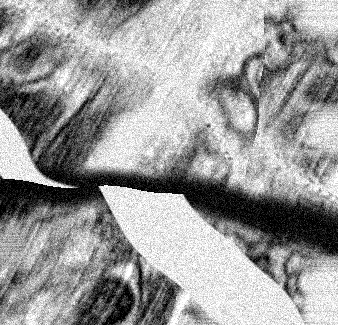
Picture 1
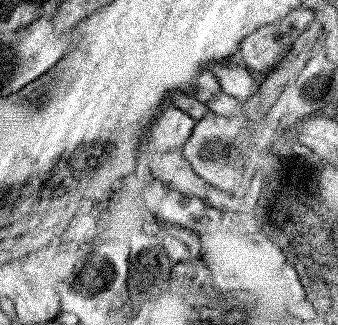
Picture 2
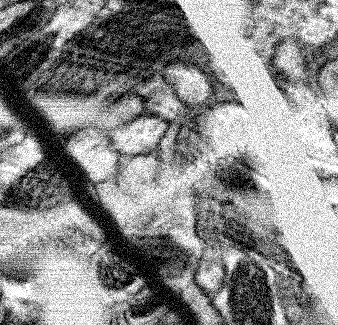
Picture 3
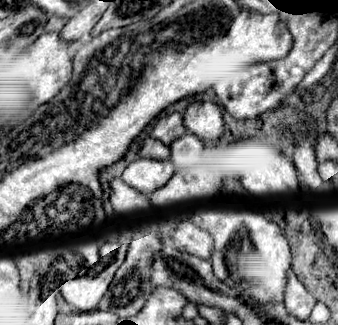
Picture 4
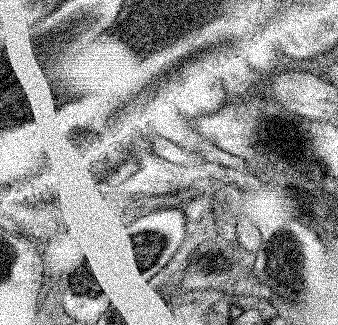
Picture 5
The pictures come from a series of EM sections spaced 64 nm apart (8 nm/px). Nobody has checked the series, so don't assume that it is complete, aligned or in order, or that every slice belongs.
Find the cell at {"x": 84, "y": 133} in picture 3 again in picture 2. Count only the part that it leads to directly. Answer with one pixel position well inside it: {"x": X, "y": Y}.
{"x": 168, "y": 168}

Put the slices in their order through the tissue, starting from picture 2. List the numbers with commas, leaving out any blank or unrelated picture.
2, 1, 4, 5, 3

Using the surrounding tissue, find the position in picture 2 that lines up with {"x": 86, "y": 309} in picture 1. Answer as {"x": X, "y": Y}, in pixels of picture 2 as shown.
{"x": 78, "y": 274}

